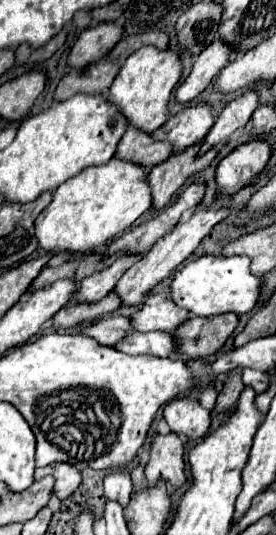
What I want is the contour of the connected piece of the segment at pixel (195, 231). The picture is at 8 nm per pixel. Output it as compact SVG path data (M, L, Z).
M200 210L196 214L192 214L188 220L176 224L176 228L166 234L164 238L160 238L134 266L130 266L124 276L118 280L118 284L114 286L112 292L116 292L122 300L122 306L136 306L142 302L144 296L148 296L148 292L162 282L166 276L170 276L170 272L174 272L178 268L178 264L182 264L194 250L196 246L202 242L202 238L212 230L212 226L216 226L218 222L222 222L228 216L228 210Z

